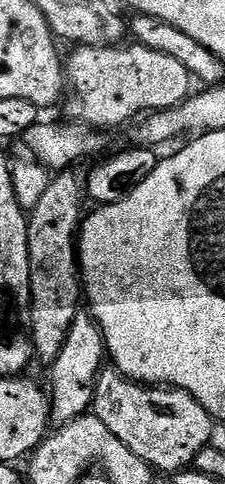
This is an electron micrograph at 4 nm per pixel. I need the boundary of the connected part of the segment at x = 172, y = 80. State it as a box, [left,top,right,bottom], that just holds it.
[65,44,193,132]

